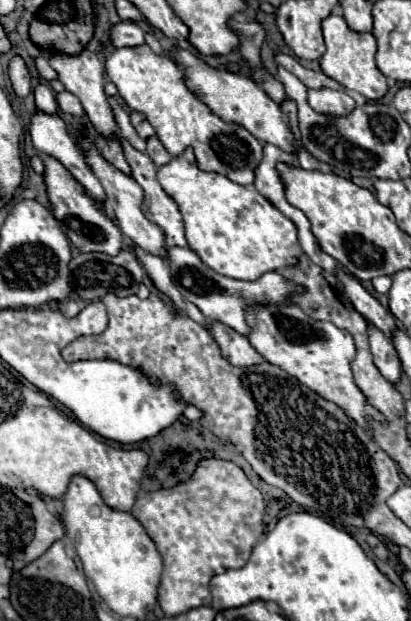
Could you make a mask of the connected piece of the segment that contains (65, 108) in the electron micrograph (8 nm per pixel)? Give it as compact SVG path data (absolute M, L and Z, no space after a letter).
M62 92L62 94L56 96L56 102L58 102L58 106L60 106L62 112L72 114L72 116L84 116L84 108L82 108L80 100L78 100L74 94Z

